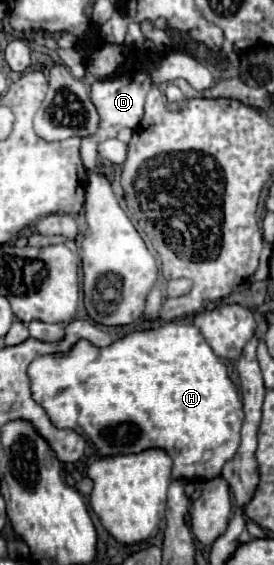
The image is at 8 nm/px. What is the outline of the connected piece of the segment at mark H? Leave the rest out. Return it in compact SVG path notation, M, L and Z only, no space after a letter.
M170 321L170 323L164 323L160 327L152 327L152 329L144 329L144 331L132 331L128 335L124 335L122 339L118 339L116 343L108 345L108 347L96 347L94 343L88 343L86 339L80 339L66 353L42 355L40 359L34 359L28 365L28 379L32 383L32 399L36 399L36 403L40 403L40 407L44 407L44 411L48 411L48 417L52 419L54 427L60 427L60 429L74 429L74 427L78 427L78 429L82 429L84 435L88 435L88 439L92 441L92 445L96 447L96 451L100 455L140 453L140 451L150 449L150 447L166 449L168 455L174 461L174 467L172 467L172 477L174 479L208 481L212 477L218 477L220 471L222 471L222 465L228 459L232 459L232 455L236 453L236 449L240 445L240 425L242 425L242 419L244 419L242 401L240 401L240 397L238 397L230 377L228 377L226 365L212 353L212 349L204 341L200 329L194 327L190 321Z

